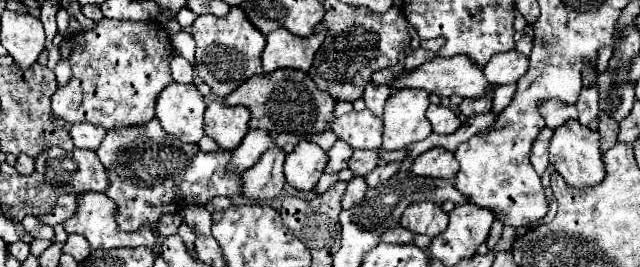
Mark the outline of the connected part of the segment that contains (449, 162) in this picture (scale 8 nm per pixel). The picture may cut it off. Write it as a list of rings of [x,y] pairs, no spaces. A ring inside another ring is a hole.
[[[436,147],[414,159],[412,173],[422,177],[434,177],[434,179],[454,179],[458,173],[458,163],[454,153]]]

